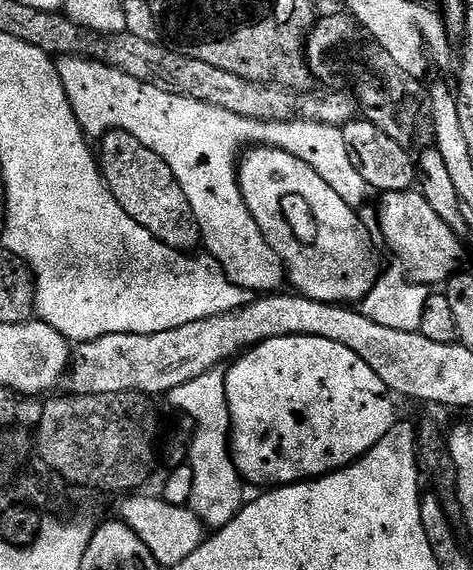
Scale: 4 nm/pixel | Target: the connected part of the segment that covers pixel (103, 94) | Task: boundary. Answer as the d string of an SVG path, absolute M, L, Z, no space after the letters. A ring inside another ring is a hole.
M61 56L56 59L56 64L73 114L86 135L104 136L111 130L122 130L135 136L139 144L147 144L147 148L151 148L155 156L162 158L171 168L171 172L175 172L175 180L179 180L191 204L191 212L195 212L204 249L209 249L206 250L208 257L214 258L222 266L225 275L235 285L247 291L280 291L284 287L281 285L286 285L287 282L287 267L281 257L273 251L271 244L267 244L263 232L259 232L259 224L255 224L255 216L251 216L243 200L243 192L237 182L241 146L245 146L244 148L274 146L283 152L291 152L291 156L311 164L311 168L315 168L315 172L319 172L319 176L323 176L327 184L331 184L331 188L335 188L335 192L339 192L339 196L343 196L347 204L354 208L364 207L365 197L370 197L371 191L368 184L363 180L363 176L359 176L355 164L351 164L351 156L347 152L347 144L343 140L343 132L339 126L300 120L264 122L251 120L247 116L235 116L235 112L227 112L227 108L215 108L199 100L175 96L171 92L159 92L159 88L151 88L151 84L143 84L130 74L116 70L113 66L107 66L104 62L95 62L92 58Z

